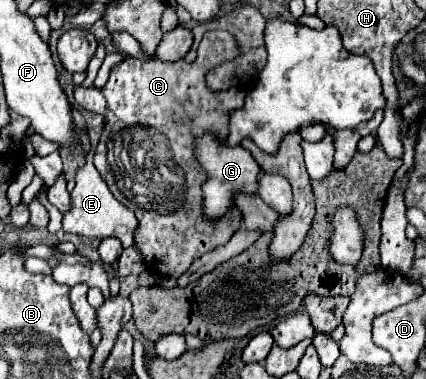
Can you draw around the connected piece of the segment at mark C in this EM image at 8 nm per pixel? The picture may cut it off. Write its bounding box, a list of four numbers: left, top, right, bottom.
[75,31,245,277]

